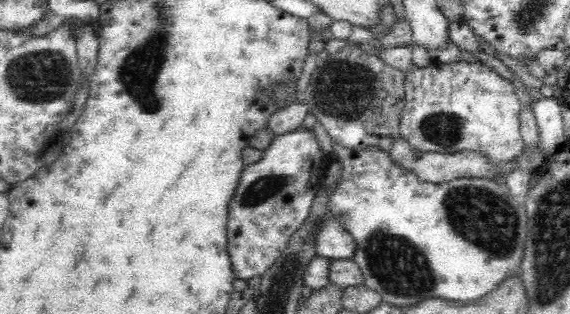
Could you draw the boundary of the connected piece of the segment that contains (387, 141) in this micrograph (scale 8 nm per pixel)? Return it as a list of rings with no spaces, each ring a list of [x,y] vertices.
[[[346,45],[334,54],[318,55],[317,67],[311,74],[309,86],[305,90],[305,103],[309,114],[326,129],[333,141],[348,149],[366,150],[375,148],[389,152],[394,142],[400,140],[400,120],[406,106],[404,99],[405,78],[409,74],[386,64],[377,54],[362,52],[358,46]]]

